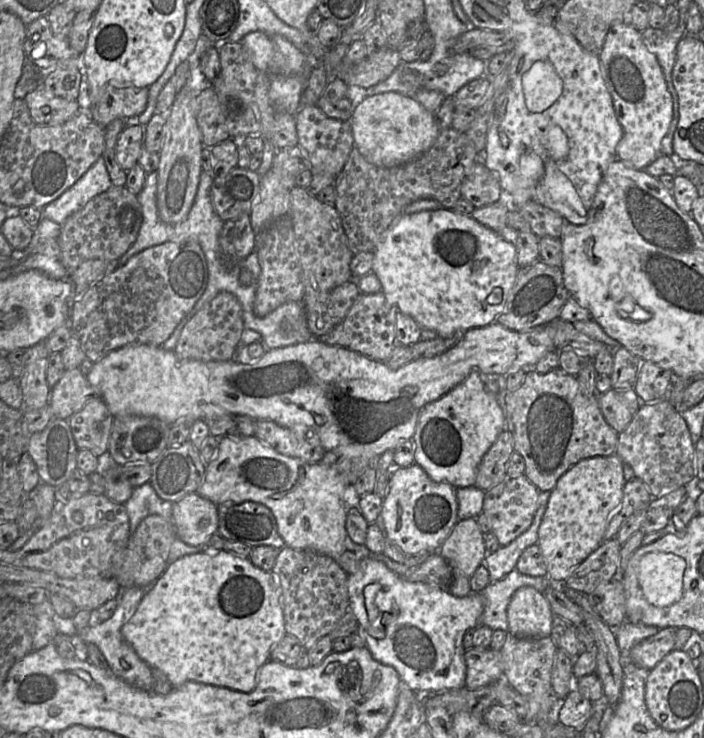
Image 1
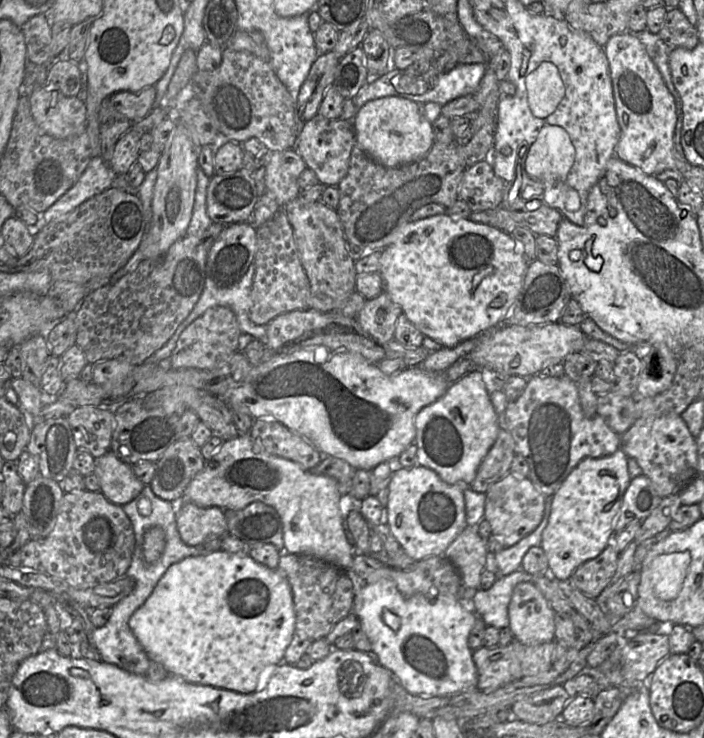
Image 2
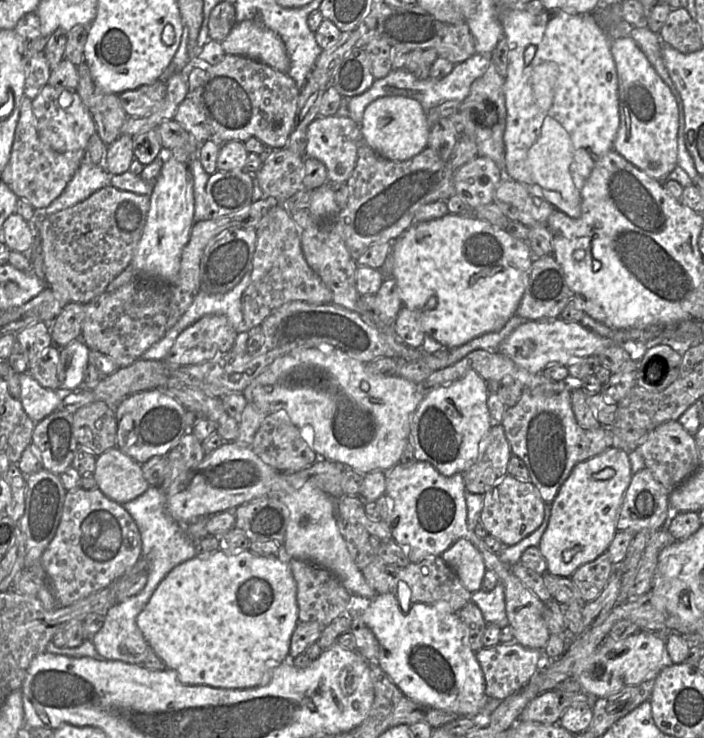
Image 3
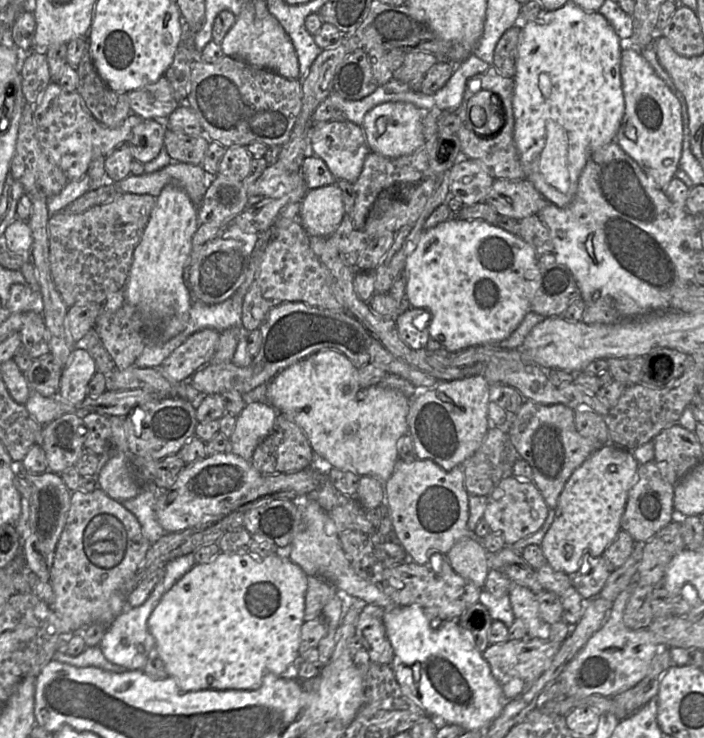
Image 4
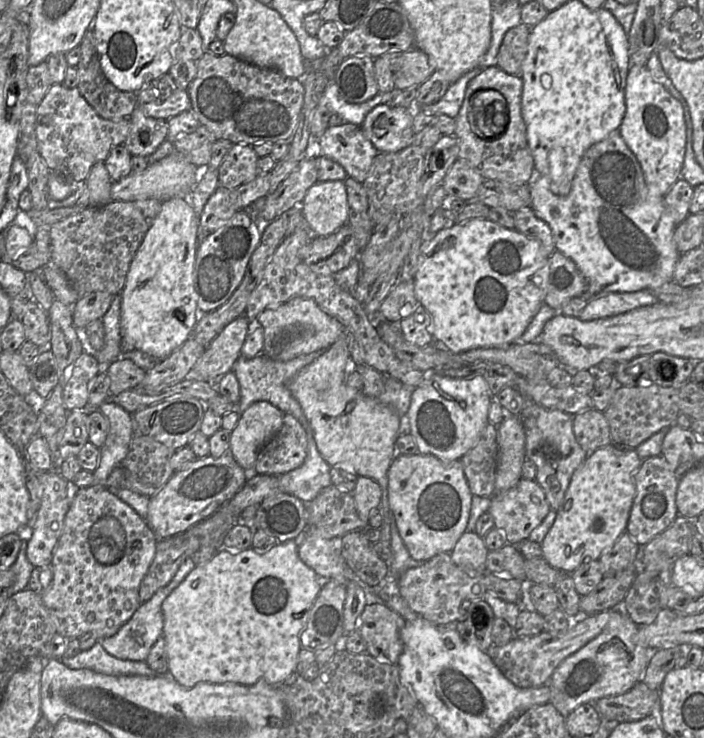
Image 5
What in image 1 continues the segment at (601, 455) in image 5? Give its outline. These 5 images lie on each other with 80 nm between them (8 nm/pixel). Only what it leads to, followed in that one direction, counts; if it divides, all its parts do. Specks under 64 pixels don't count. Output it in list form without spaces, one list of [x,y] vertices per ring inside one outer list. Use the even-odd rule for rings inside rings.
[[[616,455],[579,461],[565,472],[551,491],[538,529],[538,542],[550,582],[564,584],[574,569],[604,541],[611,516],[619,508],[626,484],[622,460]]]

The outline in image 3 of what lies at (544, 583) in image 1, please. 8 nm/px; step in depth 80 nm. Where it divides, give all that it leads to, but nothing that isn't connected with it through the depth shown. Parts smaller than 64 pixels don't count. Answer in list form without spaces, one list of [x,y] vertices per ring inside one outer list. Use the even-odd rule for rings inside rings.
[[[498,582],[489,592],[479,589],[472,593],[470,601],[480,608],[486,623],[493,623],[500,629],[509,625],[505,607],[505,590],[501,582]]]

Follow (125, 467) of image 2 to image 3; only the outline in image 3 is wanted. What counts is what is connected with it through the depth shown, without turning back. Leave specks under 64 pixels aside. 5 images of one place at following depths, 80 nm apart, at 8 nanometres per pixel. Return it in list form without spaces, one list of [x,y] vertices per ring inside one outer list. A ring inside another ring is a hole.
[[[117,447],[106,450],[97,456],[93,473],[99,490],[120,505],[139,497],[151,487],[143,476],[142,464]]]

